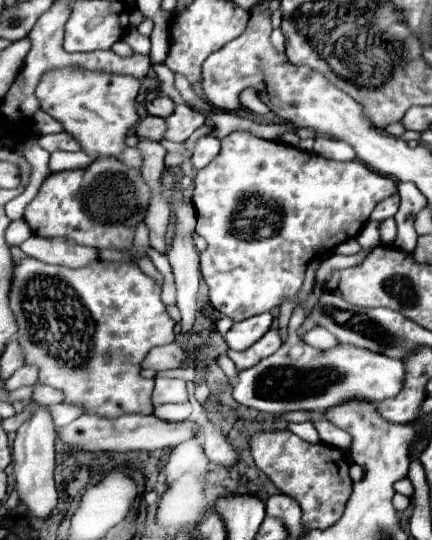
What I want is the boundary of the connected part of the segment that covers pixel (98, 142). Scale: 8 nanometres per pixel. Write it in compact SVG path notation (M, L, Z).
M58 69L42 77L38 85L38 99L42 109L54 119L62 121L64 131L74 135L82 149L90 157L100 155L118 155L126 149L126 135L138 123L136 113L136 95L140 91L140 81L130 79L128 75L108 75L108 73L88 73L80 69Z

